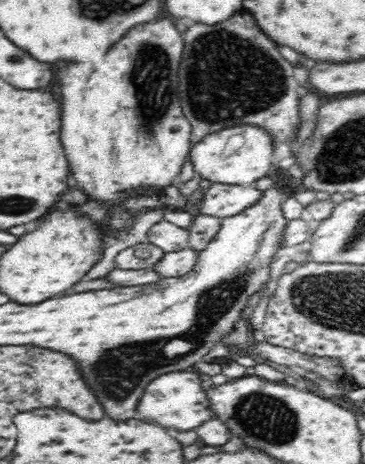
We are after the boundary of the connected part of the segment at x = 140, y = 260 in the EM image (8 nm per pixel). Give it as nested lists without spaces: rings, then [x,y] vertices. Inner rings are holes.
[[[141,241],[116,254],[114,268],[123,270],[154,268],[164,257],[165,251],[149,241]]]

